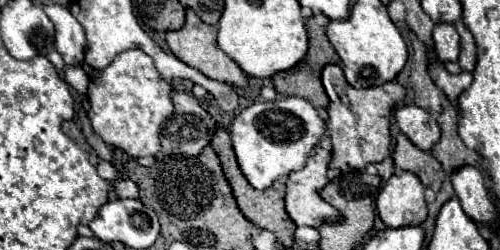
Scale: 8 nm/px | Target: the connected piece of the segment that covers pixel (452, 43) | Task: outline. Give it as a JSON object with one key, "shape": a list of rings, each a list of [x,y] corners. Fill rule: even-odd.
{"shape":[[[437,24],[433,30],[433,46],[439,62],[457,62],[459,58],[459,34],[453,24]]]}

